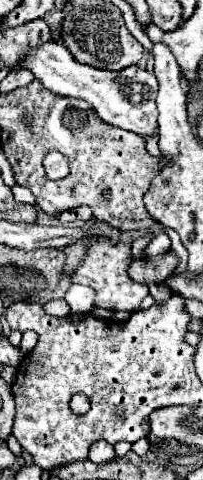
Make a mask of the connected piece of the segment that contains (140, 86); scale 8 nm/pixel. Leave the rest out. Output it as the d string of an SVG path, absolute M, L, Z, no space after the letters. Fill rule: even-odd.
M61 39L51 41L49 45L39 45L31 49L25 59L19 61L21 69L27 69L39 79L49 91L57 95L69 95L79 97L91 103L95 113L109 125L121 127L125 131L133 131L141 135L143 139L149 139L157 133L157 107L155 107L155 95L157 95L157 79L147 69L141 69L137 65L131 65L123 71L105 71L95 69L89 65L83 65L75 61L67 47L63 47ZM109 105L109 109L107 109Z

